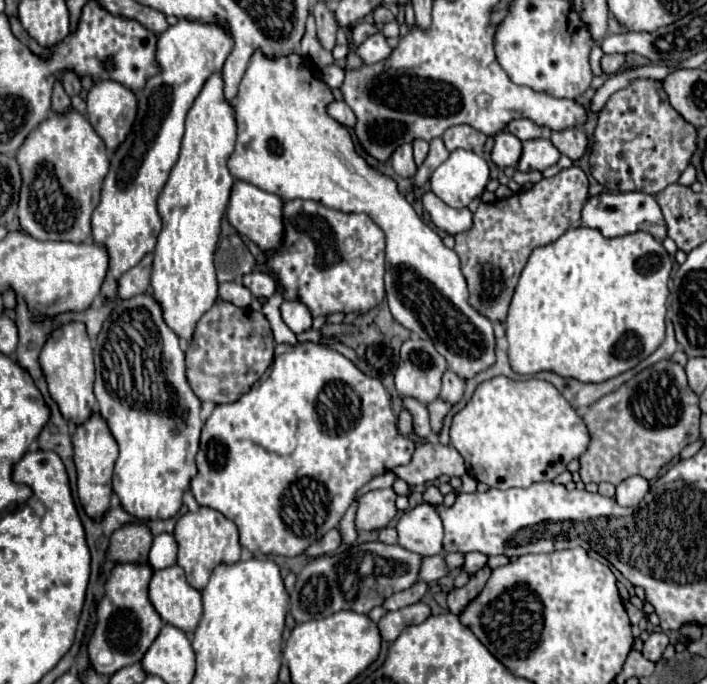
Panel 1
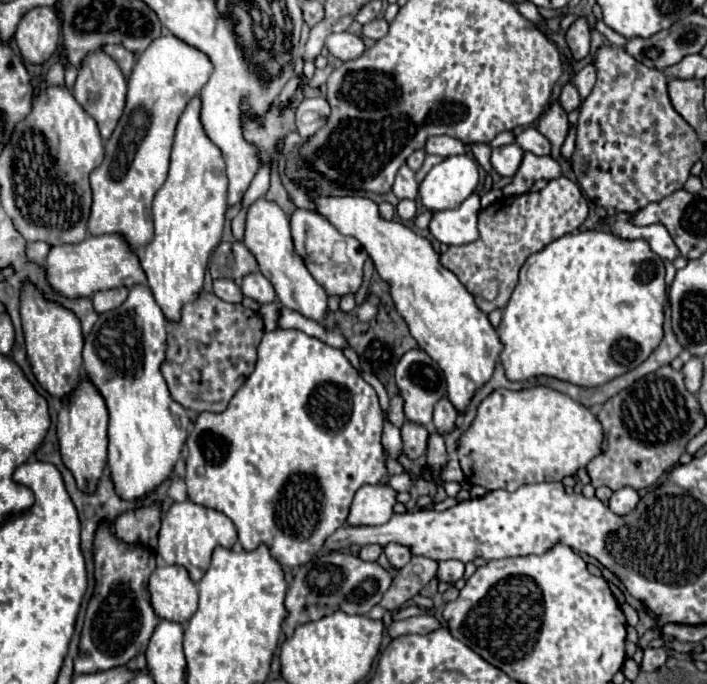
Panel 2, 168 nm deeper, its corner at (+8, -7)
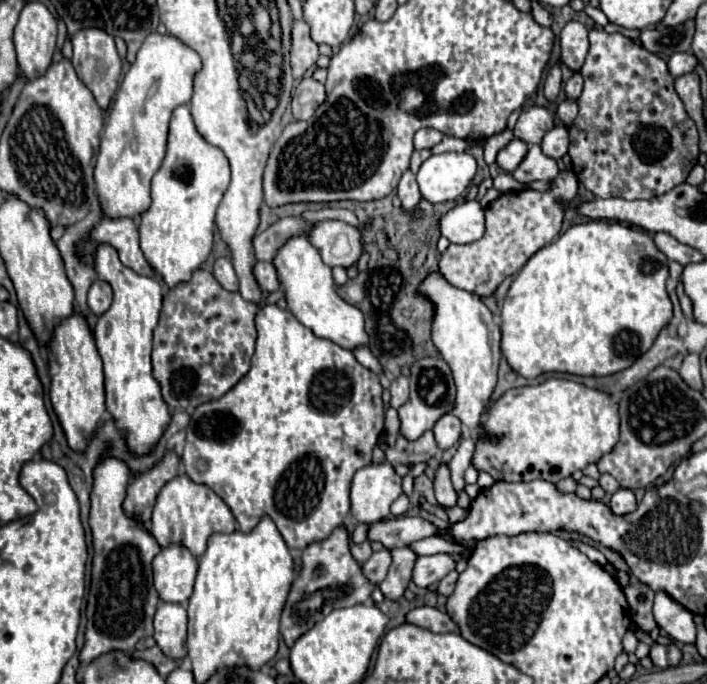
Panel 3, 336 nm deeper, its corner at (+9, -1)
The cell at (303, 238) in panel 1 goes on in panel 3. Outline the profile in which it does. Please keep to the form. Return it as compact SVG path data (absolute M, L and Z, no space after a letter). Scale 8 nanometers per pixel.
M327 220L315 224L315 228L309 234L309 242L319 250L327 266L349 268L359 260L363 252L359 228L339 220Z

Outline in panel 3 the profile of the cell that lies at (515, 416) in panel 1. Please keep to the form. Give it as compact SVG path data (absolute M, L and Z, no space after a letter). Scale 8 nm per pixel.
M549 378L537 386L507 390L485 416L485 430L497 436L497 444L491 440L477 442L473 466L491 474L495 480L505 482L531 482L535 478L557 482L571 476L575 470L583 470L587 464L597 462L603 454L609 454L619 442L619 406L613 398L601 390L587 388L579 382L565 378Z

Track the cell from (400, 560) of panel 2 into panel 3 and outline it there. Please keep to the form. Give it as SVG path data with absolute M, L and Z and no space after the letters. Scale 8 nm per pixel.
M383 548L381 552L375 552L375 554L361 566L365 578L367 578L371 584L379 584L379 582L385 578L387 570L389 570L389 562L391 562L389 550Z

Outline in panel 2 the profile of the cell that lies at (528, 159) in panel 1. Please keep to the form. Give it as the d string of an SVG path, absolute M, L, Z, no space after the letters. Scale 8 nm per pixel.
M526 152L518 172L512 178L512 184L504 188L504 194L506 196L526 194L536 180L554 180L560 174L562 174L560 166L552 156L534 156L532 152Z

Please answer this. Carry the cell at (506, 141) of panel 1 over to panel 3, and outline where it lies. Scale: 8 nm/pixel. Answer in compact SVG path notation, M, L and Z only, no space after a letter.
M511 140L499 154L497 154L497 164L505 170L505 172L513 172L521 160L527 154L527 144L523 140Z

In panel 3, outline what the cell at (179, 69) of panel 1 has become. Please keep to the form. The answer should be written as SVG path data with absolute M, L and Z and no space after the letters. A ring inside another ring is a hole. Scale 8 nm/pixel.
M149 34L137 52L135 62L127 70L107 124L101 134L101 148L95 164L95 184L103 214L109 218L137 216L147 210L149 184L165 158L167 130L171 112L187 104L193 92L193 74L201 68L201 58L171 34ZM133 138L137 148L133 148Z

